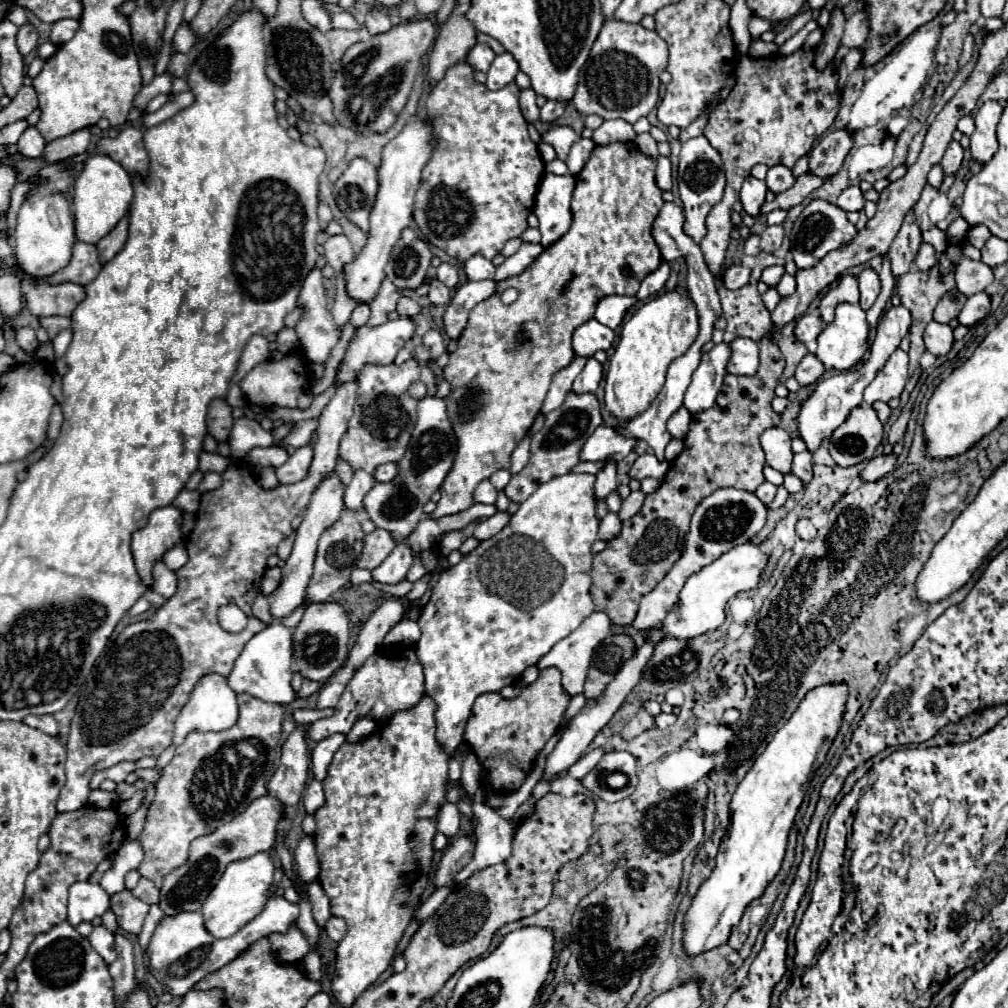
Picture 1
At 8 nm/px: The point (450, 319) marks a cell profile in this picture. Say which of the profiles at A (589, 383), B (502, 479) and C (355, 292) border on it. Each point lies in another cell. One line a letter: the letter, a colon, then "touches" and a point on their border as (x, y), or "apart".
A: apart
B: apart
C: apart

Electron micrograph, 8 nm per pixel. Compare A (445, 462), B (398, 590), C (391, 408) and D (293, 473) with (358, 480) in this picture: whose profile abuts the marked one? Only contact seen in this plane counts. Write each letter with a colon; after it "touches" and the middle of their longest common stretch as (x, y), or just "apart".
A: touches (364, 497)
B: apart
C: touches (364, 470)
D: apart

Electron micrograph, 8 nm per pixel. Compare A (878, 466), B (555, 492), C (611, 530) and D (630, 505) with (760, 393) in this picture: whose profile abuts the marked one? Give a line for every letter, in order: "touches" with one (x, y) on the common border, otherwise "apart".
A: apart
B: touches (591, 582)
C: touches (617, 534)
D: touches (638, 511)

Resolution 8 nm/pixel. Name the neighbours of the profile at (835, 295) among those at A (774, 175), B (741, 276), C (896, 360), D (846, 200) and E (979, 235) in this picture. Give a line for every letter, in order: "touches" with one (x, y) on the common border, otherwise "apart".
A: apart
B: apart
C: apart
D: apart
E: apart

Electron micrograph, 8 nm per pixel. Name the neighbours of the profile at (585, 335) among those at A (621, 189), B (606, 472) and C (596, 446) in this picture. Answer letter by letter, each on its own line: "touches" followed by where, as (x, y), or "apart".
A: touches (574, 331)
B: apart
C: apart

